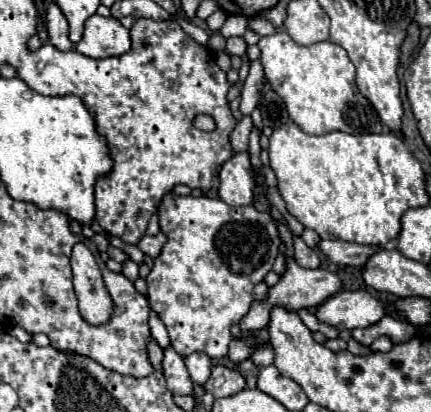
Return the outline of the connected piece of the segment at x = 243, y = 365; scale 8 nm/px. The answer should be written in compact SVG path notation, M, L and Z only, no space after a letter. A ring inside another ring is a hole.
M243 360L243 362L239 362L239 364L237 364L237 372L245 378L245 382L247 382L247 386L249 386L249 388L255 388L257 374L259 374L259 370L255 368L255 364L251 364L249 360Z

